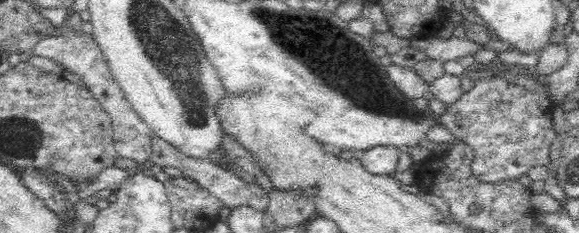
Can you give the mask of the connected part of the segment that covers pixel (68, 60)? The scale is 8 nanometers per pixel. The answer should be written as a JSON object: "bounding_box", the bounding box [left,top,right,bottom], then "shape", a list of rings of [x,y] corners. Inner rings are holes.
{"bounding_box":[31,31,153,164],"shape":[[[68,31],[63,35],[49,35],[37,41],[31,51],[33,55],[42,55],[58,61],[64,69],[77,74],[84,80],[85,89],[92,93],[95,101],[100,104],[111,119],[113,144],[118,158],[133,159],[139,164],[150,158],[150,138],[153,134],[130,106],[119,84],[111,77],[107,62],[105,62],[105,58],[103,58],[103,54],[91,34],[81,32],[78,35]]]}

